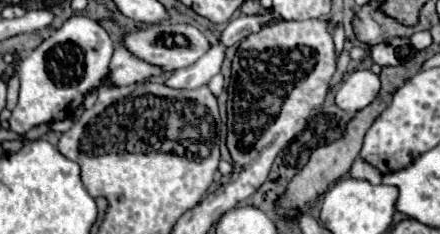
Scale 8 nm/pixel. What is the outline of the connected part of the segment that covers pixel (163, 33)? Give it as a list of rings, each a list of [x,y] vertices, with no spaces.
[[[159,23],[159,25],[139,29],[135,33],[123,33],[121,45],[127,51],[131,51],[135,57],[139,57],[141,61],[161,67],[165,73],[173,73],[175,69],[193,65],[209,49],[209,41],[205,39],[205,35],[199,29],[193,25],[183,25],[183,23],[179,23],[179,25]]]

